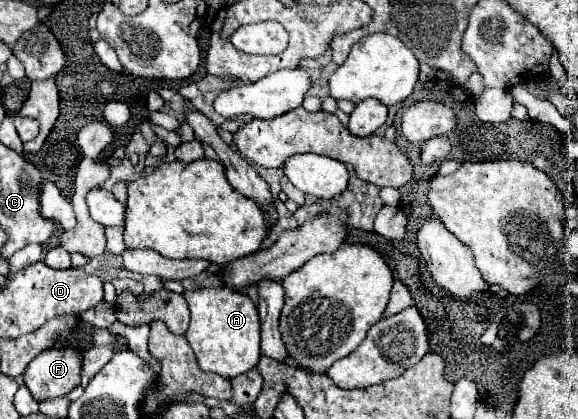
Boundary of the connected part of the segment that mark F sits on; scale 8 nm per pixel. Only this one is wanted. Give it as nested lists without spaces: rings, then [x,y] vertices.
[[[57,347],[39,353],[25,369],[25,385],[37,401],[67,395],[81,383],[83,353]]]

